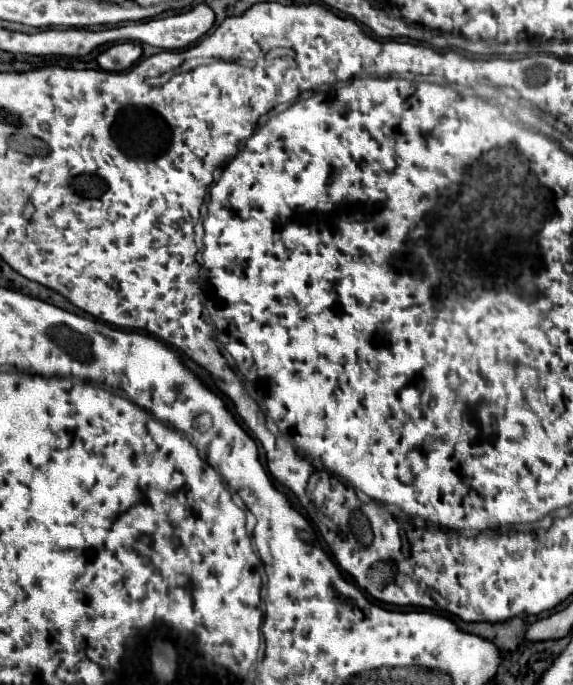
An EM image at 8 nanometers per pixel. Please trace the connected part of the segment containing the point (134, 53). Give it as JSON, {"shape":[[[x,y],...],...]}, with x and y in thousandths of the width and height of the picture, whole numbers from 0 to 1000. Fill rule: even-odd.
{"shape":[[[206,63],[171,80],[171,95],[185,104],[220,104],[248,83],[241,63]]]}

